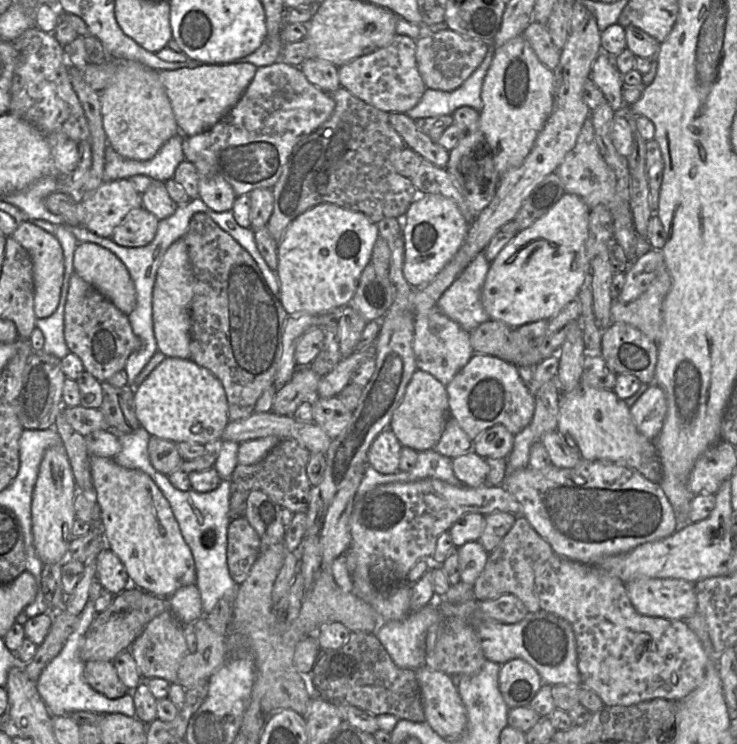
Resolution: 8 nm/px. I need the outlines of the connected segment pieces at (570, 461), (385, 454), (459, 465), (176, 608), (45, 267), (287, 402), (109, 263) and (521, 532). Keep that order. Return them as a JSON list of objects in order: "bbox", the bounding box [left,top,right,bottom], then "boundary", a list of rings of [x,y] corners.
[{"bbox":[541,430,581,468],"boundary":[[[557,430],[546,433],[541,443],[545,447],[551,464],[558,468],[573,468],[581,455],[571,438],[561,435]]]},{"bbox":[367,429,401,475],"boundary":[[[386,429],[372,443],[367,455],[368,465],[383,475],[399,471],[401,444],[393,431]]]},{"bbox":[452,451,489,488],"boundary":[[[473,451],[452,459],[452,469],[457,480],[466,487],[477,488],[487,484],[489,466]]]},{"bbox":[168,584,204,625],"boundary":[[[196,584],[179,588],[168,598],[168,602],[170,611],[184,625],[194,623],[204,616],[200,591]]]},{"bbox":[12,220,64,318],"boundary":[[[32,220],[22,222],[12,236],[29,254],[34,281],[34,313],[36,318],[51,316],[57,309],[64,278],[64,256],[57,238],[37,227]]]},{"bbox":[271,367,320,416],"boundary":[[[298,367],[292,379],[277,389],[271,412],[279,416],[293,416],[303,402],[313,404],[313,399],[318,398],[320,379],[310,367]]]},{"bbox":[73,243,134,316],"boundary":[[[78,243],[73,270],[123,314],[128,316],[134,310],[134,284],[125,265],[111,251],[94,243]]]},{"bbox":[473,516,553,612],"boundary":[[[516,516],[512,528],[489,553],[486,565],[473,585],[474,598],[485,601],[512,594],[522,601],[529,612],[537,612],[540,603],[535,593],[536,572],[553,555],[549,543],[534,530],[528,520]]]}]

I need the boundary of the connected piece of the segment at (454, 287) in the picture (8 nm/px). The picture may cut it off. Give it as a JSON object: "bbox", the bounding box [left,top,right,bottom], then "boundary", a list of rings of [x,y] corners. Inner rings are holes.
{"bbox":[437,252,490,332],"boundary":[[[480,252],[437,302],[438,310],[466,332],[490,320],[481,302],[481,292],[490,263]]]}

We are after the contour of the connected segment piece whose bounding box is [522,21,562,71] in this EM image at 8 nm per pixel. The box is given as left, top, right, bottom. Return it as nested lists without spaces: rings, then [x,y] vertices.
[[[531,21],[522,33],[539,60],[551,71],[558,65],[561,51],[552,41],[547,24]]]

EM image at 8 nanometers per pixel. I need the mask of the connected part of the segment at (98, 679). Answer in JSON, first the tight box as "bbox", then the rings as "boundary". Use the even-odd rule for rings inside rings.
{"bbox":[84,661,129,699],"boundary":[[[88,661],[85,663],[84,677],[97,692],[109,699],[117,699],[129,693],[129,689],[118,677],[112,661]]]}

